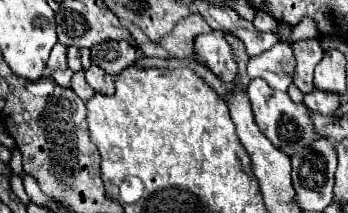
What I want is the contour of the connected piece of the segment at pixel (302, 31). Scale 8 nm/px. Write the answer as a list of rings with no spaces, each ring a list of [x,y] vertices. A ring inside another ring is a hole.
[[[305,16],[301,22],[291,30],[290,40],[287,40],[289,44],[295,44],[299,40],[307,40],[309,38],[314,38],[319,34],[316,23]]]

